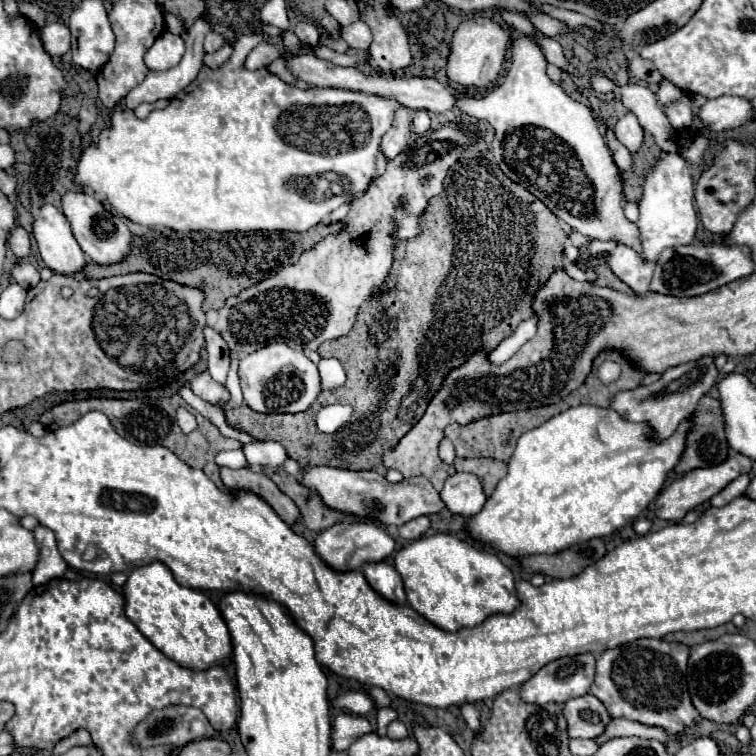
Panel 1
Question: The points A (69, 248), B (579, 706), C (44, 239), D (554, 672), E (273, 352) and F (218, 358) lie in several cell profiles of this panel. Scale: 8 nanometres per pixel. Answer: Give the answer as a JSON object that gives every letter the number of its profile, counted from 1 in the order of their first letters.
{"A":1,"B":2,"C":1,"D":3,"E":4,"F":5}

